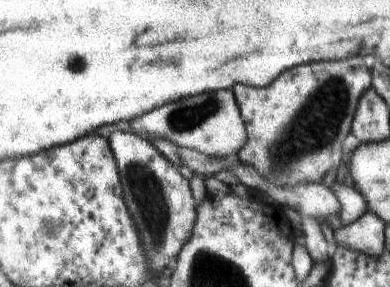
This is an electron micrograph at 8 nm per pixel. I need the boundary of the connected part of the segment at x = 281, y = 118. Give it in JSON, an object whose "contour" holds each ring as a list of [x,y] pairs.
{"contour":[[[351,57],[345,61],[319,61],[293,67],[287,71],[287,75],[283,75],[283,79],[279,79],[279,83],[273,83],[271,87],[233,87],[247,133],[247,143],[239,150],[238,158],[251,165],[261,177],[265,177],[265,181],[279,187],[299,183],[321,184],[325,173],[331,169],[337,172],[343,161],[341,143],[351,131],[357,101],[369,90],[369,85],[371,75],[363,65],[363,57]]]}

